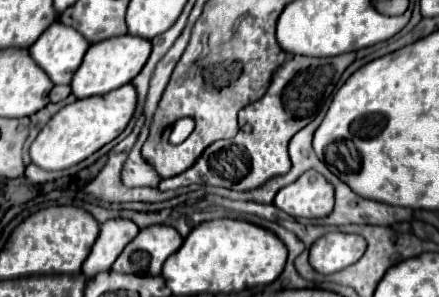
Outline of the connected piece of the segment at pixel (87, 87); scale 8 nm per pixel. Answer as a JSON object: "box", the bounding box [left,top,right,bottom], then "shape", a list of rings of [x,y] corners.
{"box":[72,33,152,99],"shape":[[[126,33],[122,37],[114,37],[110,41],[100,41],[100,43],[90,45],[82,65],[74,73],[72,93],[76,95],[76,99],[86,99],[86,97],[94,97],[94,95],[104,95],[112,89],[118,89],[118,87],[130,83],[142,71],[144,63],[148,61],[150,49],[152,49],[150,41],[146,41],[144,37],[134,37],[130,33]]]}

